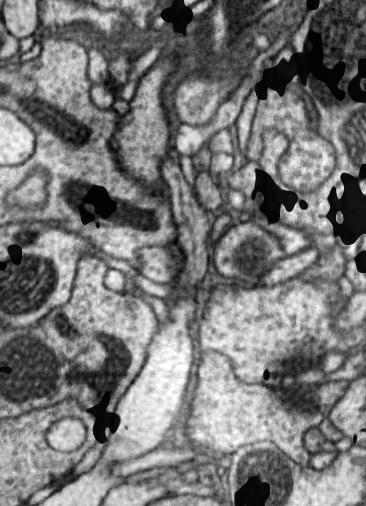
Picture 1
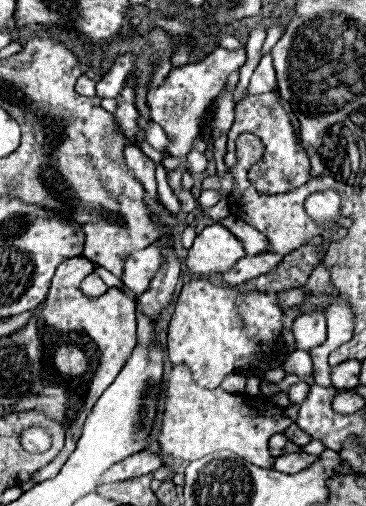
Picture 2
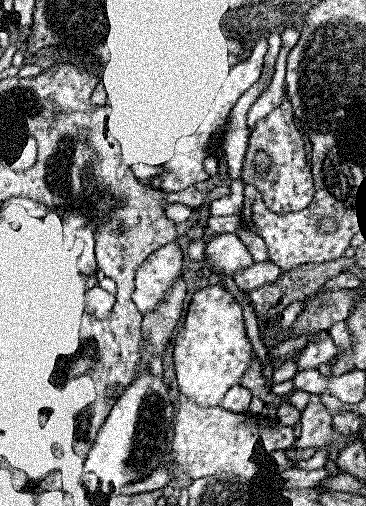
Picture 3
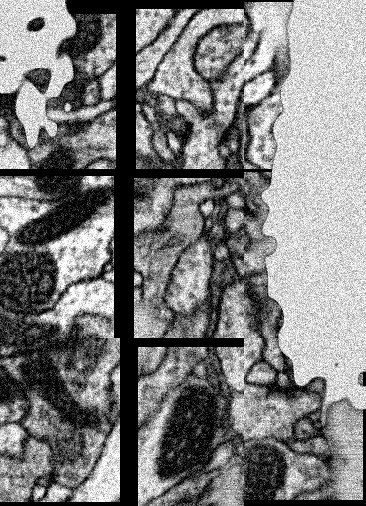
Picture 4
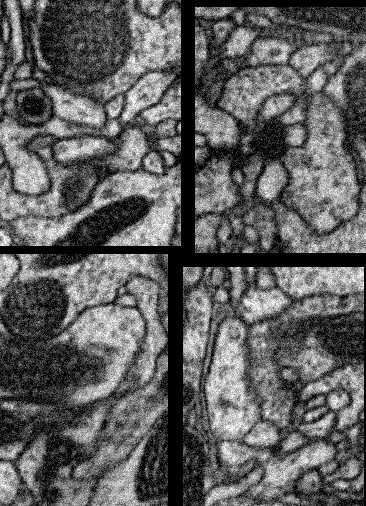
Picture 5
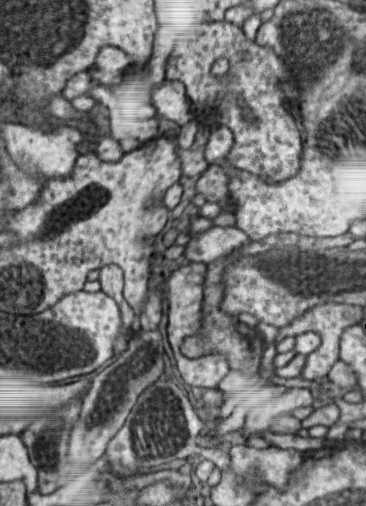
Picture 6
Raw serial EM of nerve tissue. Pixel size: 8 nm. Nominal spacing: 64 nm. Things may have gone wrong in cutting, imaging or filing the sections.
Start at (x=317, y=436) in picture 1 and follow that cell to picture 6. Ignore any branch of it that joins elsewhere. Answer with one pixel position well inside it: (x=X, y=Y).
(x=284, y=424)

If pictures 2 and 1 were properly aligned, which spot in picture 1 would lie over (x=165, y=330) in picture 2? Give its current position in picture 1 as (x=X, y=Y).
(x=191, y=327)

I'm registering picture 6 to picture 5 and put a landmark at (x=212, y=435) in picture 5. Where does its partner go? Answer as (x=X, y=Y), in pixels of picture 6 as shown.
(x=186, y=382)

